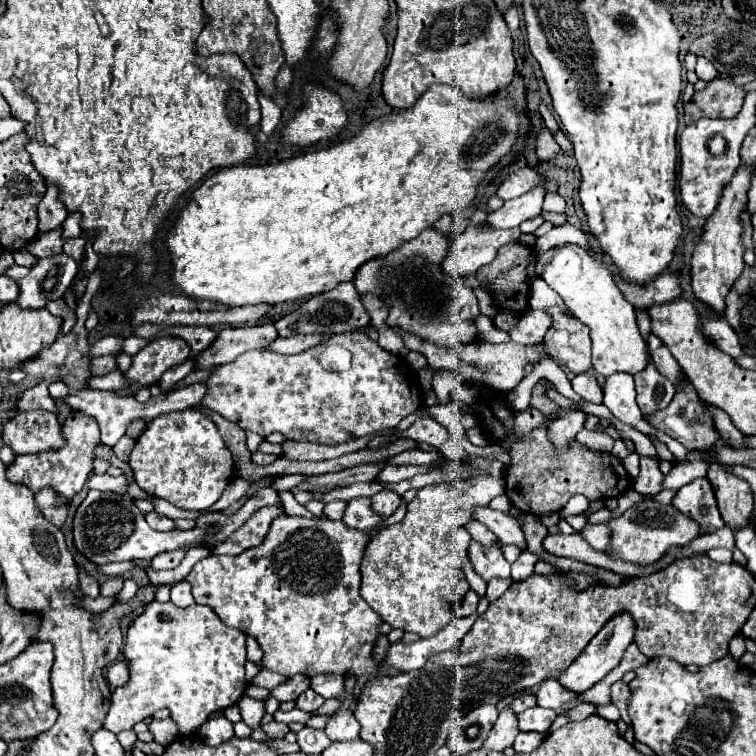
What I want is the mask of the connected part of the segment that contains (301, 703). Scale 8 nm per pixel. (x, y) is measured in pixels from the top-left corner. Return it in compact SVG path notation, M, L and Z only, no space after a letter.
M308 689L308 691L304 691L304 693L298 697L296 707L302 709L302 711L316 711L322 703L324 703L324 697L318 695L318 693L314 693L312 689Z

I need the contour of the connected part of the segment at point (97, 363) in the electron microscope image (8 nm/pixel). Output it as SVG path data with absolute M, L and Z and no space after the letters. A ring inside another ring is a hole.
M104 355L104 357L96 357L96 359L92 359L92 371L96 371L96 375L110 373L112 369L116 369L114 355Z

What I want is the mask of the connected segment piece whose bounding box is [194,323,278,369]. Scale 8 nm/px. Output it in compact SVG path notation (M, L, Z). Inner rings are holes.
M272 323L266 325L254 325L254 327L230 327L222 329L212 347L208 351L196 355L196 367L220 367L226 363L232 363L236 357L250 349L262 349L268 347L278 337L276 327Z

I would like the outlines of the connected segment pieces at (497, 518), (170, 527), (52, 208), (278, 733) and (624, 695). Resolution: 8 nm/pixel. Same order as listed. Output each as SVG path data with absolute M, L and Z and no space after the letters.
M478 507L474 511L474 519L484 523L490 531L496 533L496 537L506 543L506 545L516 545L520 551L526 551L528 545L526 545L526 539L524 539L524 533L518 525L518 521L506 513L500 513L500 511L494 511L490 507Z
M148 513L146 519L148 519L150 527L156 529L156 531L176 531L178 529L172 519L168 519L164 515L158 515L158 513Z
M48 187L48 191L44 193L44 197L42 197L40 205L38 205L38 221L40 221L38 229L42 233L48 233L52 229L62 227L62 223L68 217L68 211L58 201L58 193L56 191L58 191L56 187Z
M272 721L272 723L268 723L268 725L262 725L262 729L264 729L266 735L272 737L272 739L284 739L284 735L290 731L286 723L276 723L276 721Z
M616 681L614 685L612 685L612 703L620 709L620 713L622 713L622 719L628 723L628 713L626 713L626 709L628 709L628 699L630 699L630 687L624 683L624 681Z

